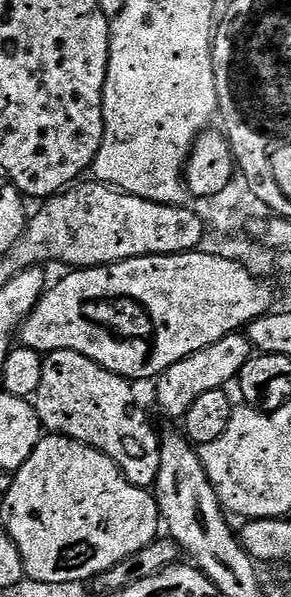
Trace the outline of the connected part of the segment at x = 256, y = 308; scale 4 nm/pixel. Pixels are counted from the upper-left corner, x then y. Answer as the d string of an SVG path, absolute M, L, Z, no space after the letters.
M196 252L187 254L153 254L147 260L129 258L126 262L112 262L110 266L77 268L69 272L66 278L59 279L55 284L53 282L45 290L42 297L38 300L37 306L26 316L20 327L19 342L22 346L38 350L42 356L51 353L53 350L79 352L91 359L92 362L97 362L103 368L107 368L113 374L117 374L120 378L126 380L134 380L133 378L150 378L150 380L153 380L167 368L179 364L179 360L183 360L187 356L191 356L195 352L199 352L203 348L223 340L223 336L238 333L242 328L248 327L249 323L255 321L256 318L261 318L263 315L270 313L274 306L273 290L268 286L269 284L268 281L256 278L247 272L245 268L240 266L239 262L221 259L219 256L201 255Z

